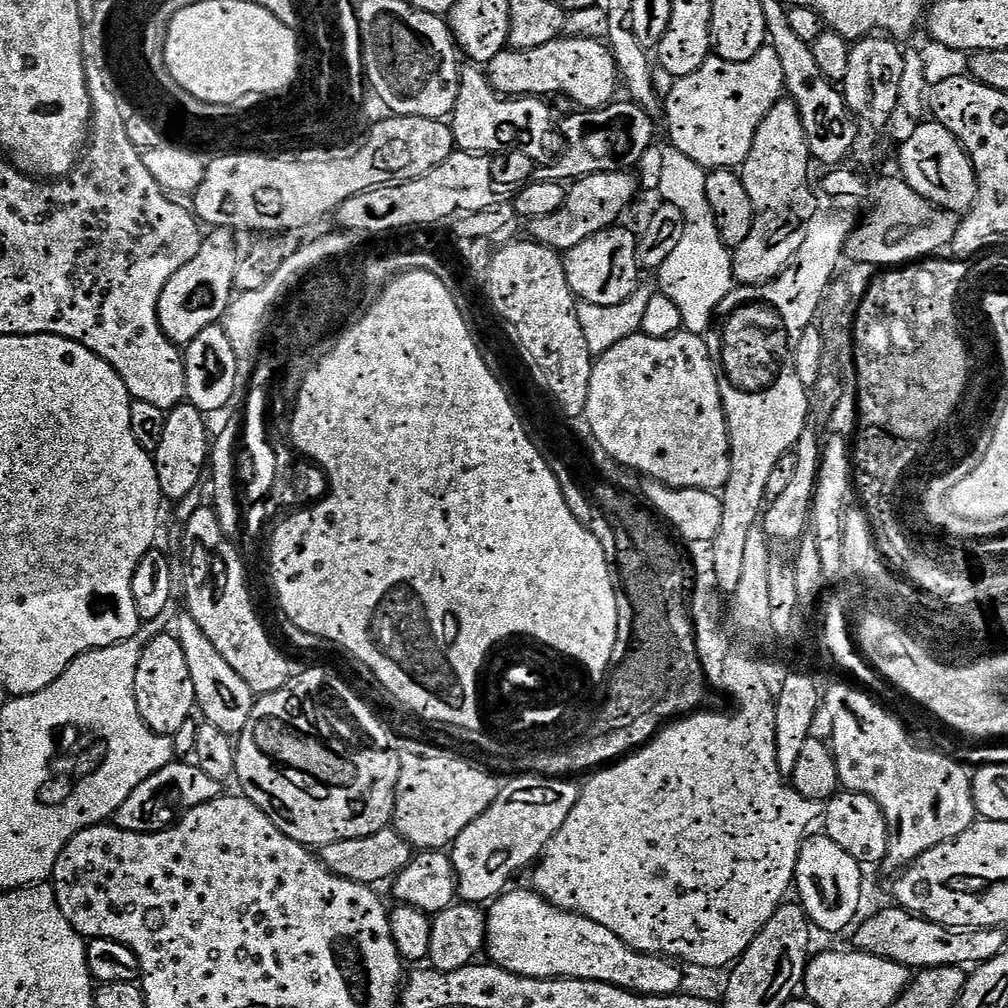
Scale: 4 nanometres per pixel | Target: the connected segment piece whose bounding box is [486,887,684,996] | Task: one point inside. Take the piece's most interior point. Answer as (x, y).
(528, 935)

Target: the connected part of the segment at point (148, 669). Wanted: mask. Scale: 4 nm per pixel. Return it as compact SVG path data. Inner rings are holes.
M175 635L156 636L145 643L138 662L138 674L134 678L134 694L146 726L158 736L174 737L182 724L194 716L197 707L194 682L186 654Z

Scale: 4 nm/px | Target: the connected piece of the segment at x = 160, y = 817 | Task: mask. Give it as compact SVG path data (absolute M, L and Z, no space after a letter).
M173 762L150 774L146 782L142 782L133 790L130 798L126 798L122 806L118 806L114 824L127 832L165 832L174 823L172 808L178 807L179 804L184 810L197 808L206 802L217 800L221 795L221 781L210 778L210 774L197 768L195 763Z

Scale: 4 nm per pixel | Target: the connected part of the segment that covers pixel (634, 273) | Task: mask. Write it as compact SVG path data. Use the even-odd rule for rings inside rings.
M620 227L607 228L590 238L586 238L586 242L578 242L578 246L571 248L564 256L566 278L570 282L577 301L593 303L594 306L618 306L619 303L629 300L641 287L640 275L642 275L642 269L636 253L637 233L634 234L630 229Z

